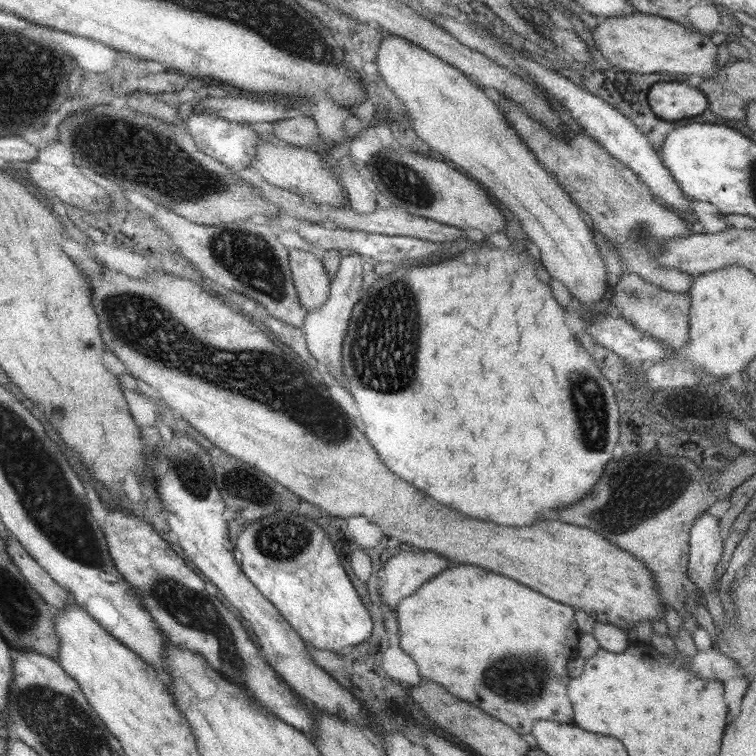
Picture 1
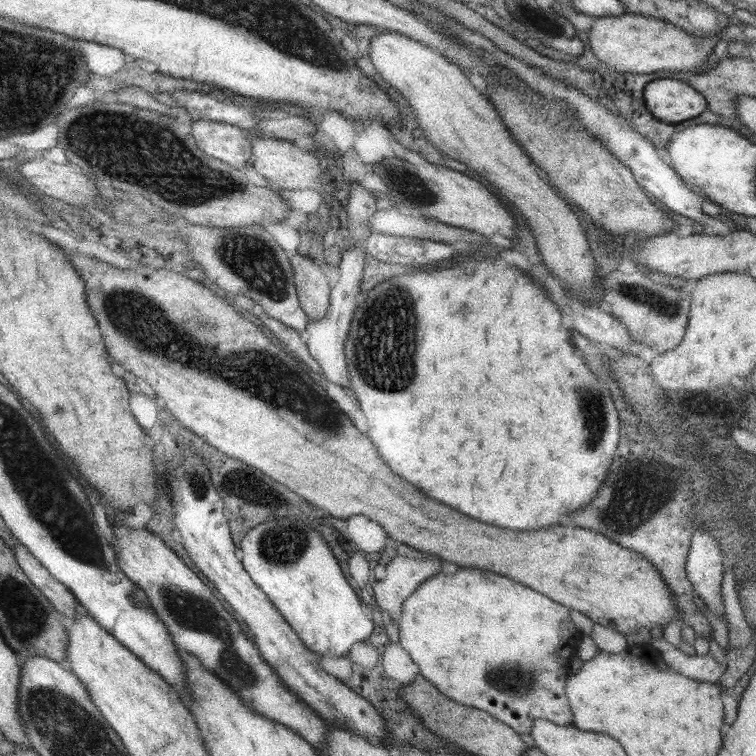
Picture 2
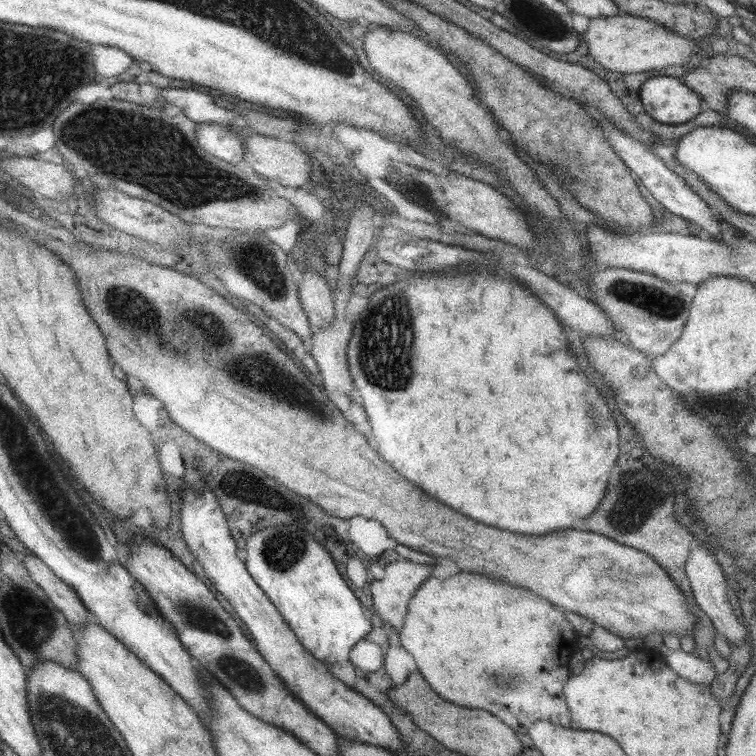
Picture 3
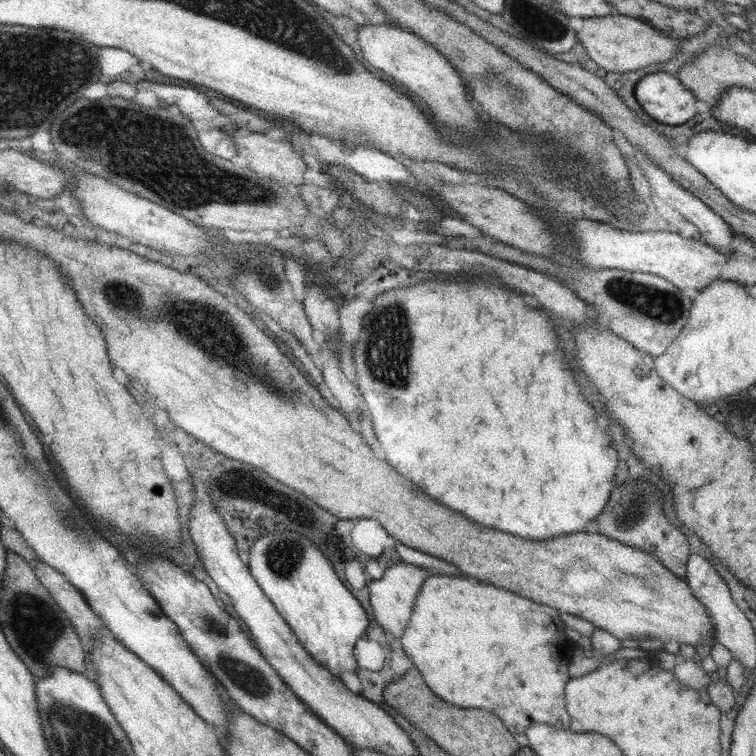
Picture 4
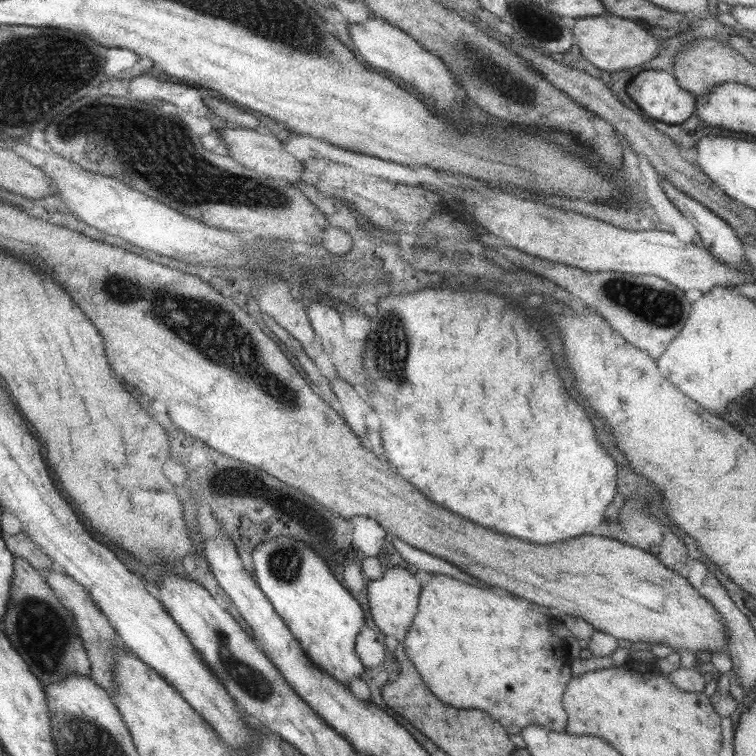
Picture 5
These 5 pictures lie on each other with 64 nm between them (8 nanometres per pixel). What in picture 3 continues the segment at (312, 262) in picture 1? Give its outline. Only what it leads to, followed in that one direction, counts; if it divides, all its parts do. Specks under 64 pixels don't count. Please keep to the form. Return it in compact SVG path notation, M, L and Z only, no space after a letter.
M307 269L302 273L302 285L298 292L304 312L314 329L328 328L335 319L334 290L320 273Z

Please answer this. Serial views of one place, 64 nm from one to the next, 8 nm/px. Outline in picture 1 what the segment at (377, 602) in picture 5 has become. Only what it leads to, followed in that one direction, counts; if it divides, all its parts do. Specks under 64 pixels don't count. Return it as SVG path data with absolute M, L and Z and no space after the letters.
M415 550L394 554L383 566L386 584L380 592L378 603L386 604L397 614L397 604L403 598L414 594L418 587L448 569L451 564L448 558L436 551Z

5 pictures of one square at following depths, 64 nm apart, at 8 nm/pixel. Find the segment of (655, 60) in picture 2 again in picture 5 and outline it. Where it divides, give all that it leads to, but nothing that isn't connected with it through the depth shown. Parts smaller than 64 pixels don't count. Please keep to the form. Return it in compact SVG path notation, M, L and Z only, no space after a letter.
M611 14L576 19L572 34L582 56L596 68L610 72L644 64L654 58L654 55L657 55L663 47L661 46L663 39L652 36L644 24Z

